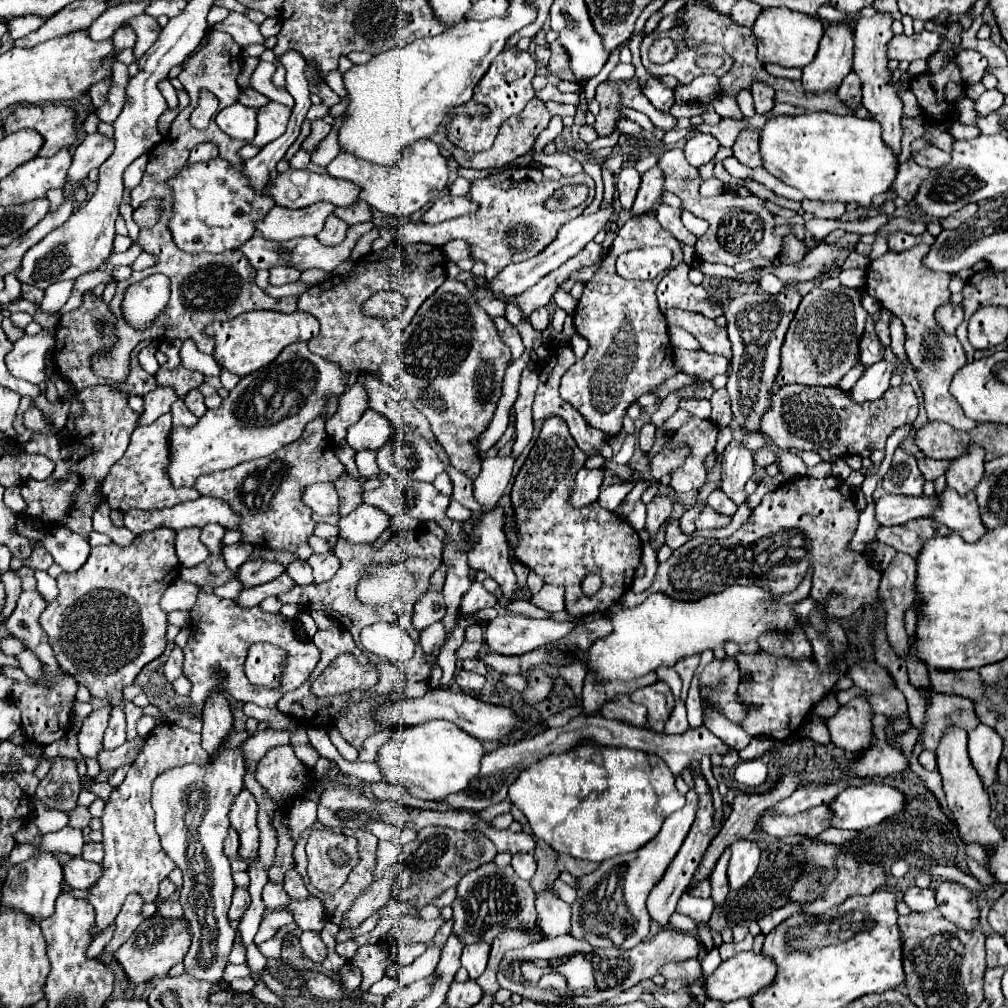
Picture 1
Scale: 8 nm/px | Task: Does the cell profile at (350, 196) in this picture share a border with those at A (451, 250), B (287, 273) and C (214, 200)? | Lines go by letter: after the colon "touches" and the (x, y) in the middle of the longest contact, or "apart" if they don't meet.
A: apart
B: apart
C: touches (269, 197)

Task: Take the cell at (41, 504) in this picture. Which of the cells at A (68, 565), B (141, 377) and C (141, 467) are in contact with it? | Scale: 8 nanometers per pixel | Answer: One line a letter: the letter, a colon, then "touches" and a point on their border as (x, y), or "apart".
A: touches (69, 529)
B: touches (120, 390)
C: touches (115, 463)

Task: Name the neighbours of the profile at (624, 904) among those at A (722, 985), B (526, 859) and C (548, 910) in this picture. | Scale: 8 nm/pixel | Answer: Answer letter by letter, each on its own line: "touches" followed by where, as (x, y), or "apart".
A: apart
B: apart
C: touches (570, 919)

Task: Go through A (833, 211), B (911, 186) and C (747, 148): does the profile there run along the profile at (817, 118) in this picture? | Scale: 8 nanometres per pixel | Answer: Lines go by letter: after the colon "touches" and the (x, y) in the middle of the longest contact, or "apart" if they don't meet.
A: touches (826, 201)
B: touches (895, 175)
C: touches (758, 149)

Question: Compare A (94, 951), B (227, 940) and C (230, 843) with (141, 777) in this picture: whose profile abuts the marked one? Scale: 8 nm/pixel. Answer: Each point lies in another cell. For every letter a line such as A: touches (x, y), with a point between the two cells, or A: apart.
A: touches (105, 929)
B: touches (154, 811)
C: apart

